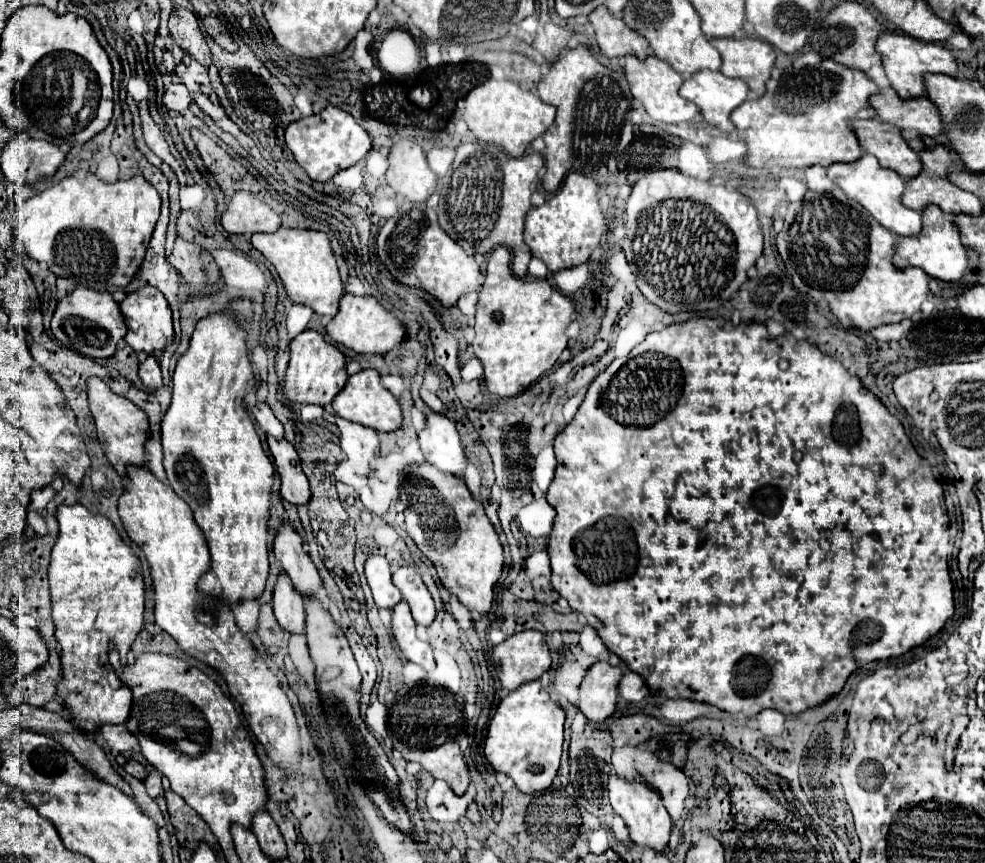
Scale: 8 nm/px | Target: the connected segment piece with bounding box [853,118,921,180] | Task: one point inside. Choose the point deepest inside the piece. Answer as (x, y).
(878, 138)

